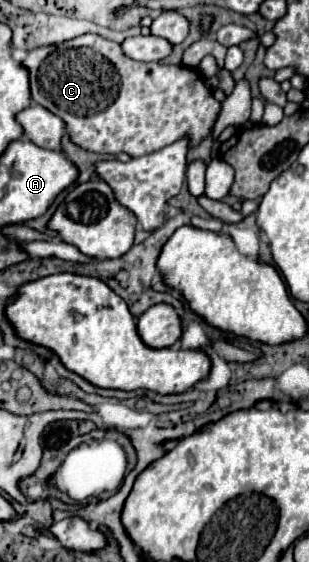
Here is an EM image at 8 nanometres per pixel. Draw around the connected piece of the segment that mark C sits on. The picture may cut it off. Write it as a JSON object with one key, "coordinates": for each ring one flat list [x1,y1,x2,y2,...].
{"coordinates":[[83,34,55,46,39,46,31,50,21,64,29,70,31,100,59,116,65,122,71,142,89,152,127,152,129,156,143,156,157,152,179,138,187,138,191,142,189,148,193,148,211,134,221,110,221,102,215,98,215,92,207,88,203,74,197,68,131,60,123,56,117,42,99,34]]}

